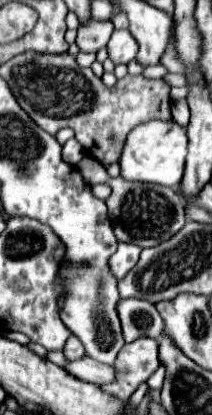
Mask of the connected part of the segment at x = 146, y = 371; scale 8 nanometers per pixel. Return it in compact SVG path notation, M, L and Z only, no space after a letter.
M140 337L138 341L126 343L116 359L116 381L102 385L102 389L114 397L128 399L140 383L144 383L160 367L158 341Z

